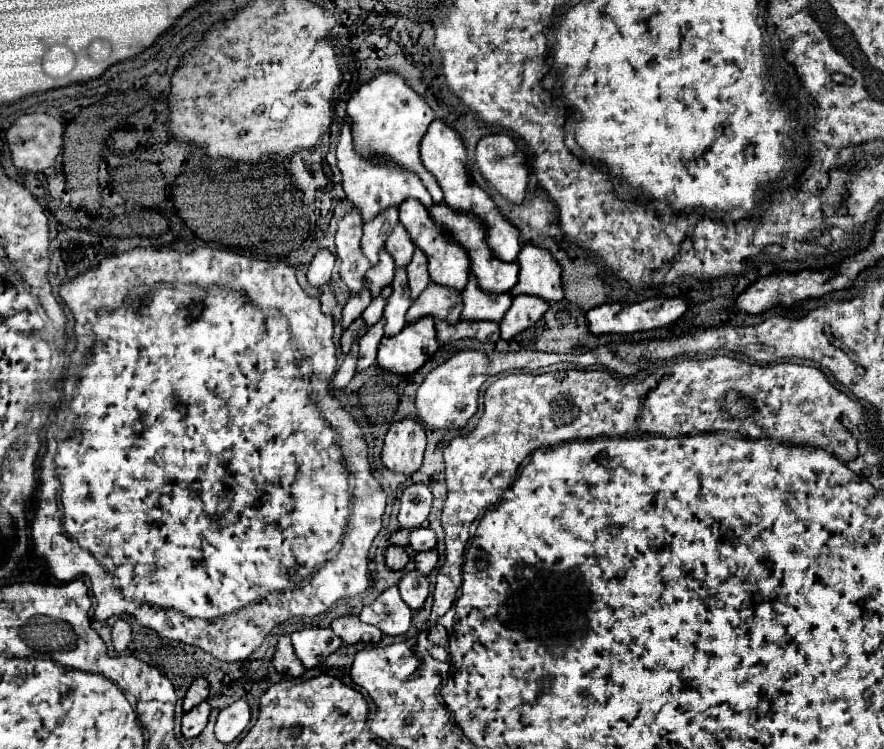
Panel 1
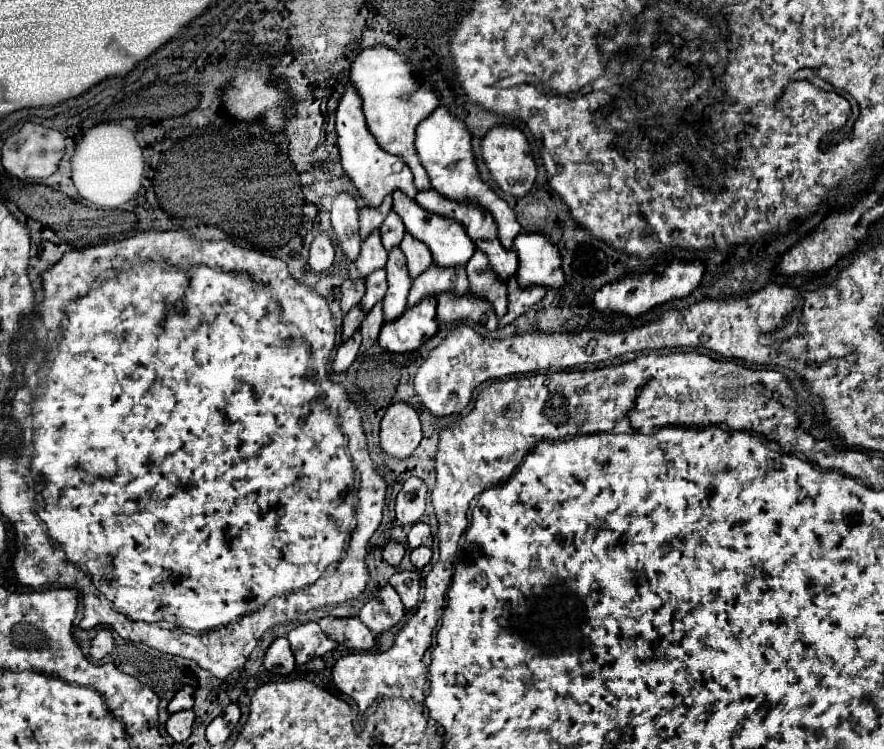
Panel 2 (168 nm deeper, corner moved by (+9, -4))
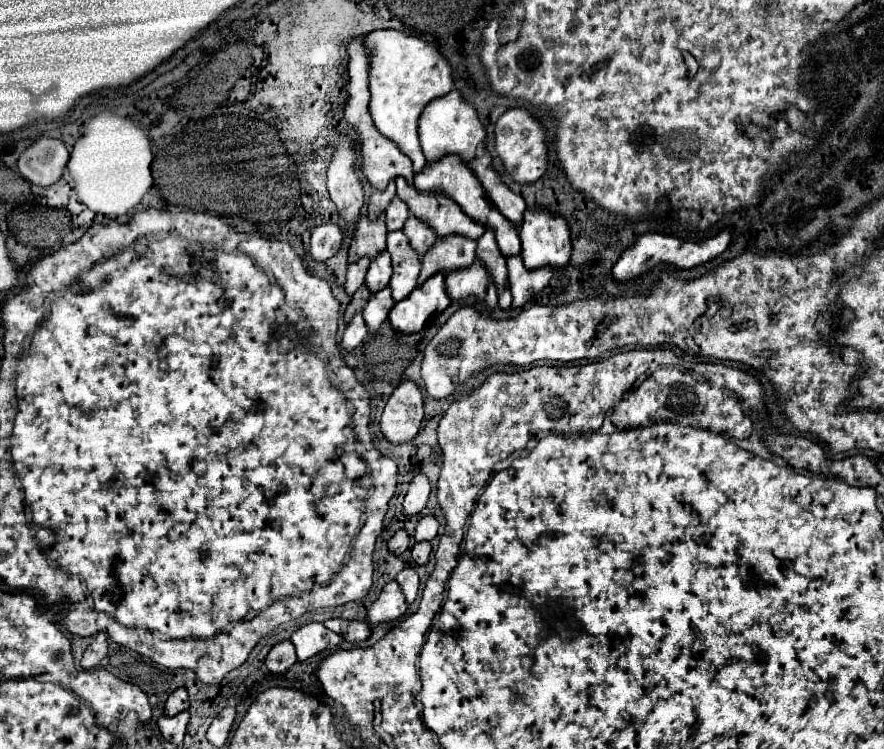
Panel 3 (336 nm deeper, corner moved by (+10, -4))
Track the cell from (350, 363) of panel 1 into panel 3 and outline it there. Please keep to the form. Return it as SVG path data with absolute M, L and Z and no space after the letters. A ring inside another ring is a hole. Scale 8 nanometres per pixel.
M359 311L359 313L353 317L353 321L347 325L345 333L343 333L343 341L341 341L343 349L345 349L345 351L353 351L353 349L365 339L365 335L367 335L367 327L365 327L365 321L363 321L361 311Z

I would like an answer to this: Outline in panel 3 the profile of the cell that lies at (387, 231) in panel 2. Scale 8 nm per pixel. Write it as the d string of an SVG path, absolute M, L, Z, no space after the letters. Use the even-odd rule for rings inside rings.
M395 197L385 211L385 217L387 217L387 231L399 231L403 229L403 223L409 217L409 209L401 199Z

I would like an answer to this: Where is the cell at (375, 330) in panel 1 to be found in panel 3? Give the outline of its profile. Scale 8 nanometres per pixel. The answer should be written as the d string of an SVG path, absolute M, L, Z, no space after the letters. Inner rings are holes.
M385 287L385 289L381 289L379 293L371 295L369 303L367 303L365 309L363 309L363 319L365 319L365 323L367 323L367 329L369 329L369 331L377 331L377 329L381 327L381 323L387 319L389 311L393 309L393 305L395 305L395 303L393 303L393 299L391 299L389 287Z

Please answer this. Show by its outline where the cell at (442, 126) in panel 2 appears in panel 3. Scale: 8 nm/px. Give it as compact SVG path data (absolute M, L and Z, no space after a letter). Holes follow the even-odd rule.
M449 91L447 95L431 101L423 109L419 117L419 141L421 141L421 149L427 163L435 163L437 159L443 159L447 155L457 155L459 159L463 159L465 165L475 173L475 177L479 179L479 183L483 185L485 193L495 203L499 213L507 221L511 221L515 227L521 225L523 213L525 213L525 201L521 195L513 193L493 171L491 155L485 149L485 129L477 117L477 111L473 105L465 103L457 91Z

